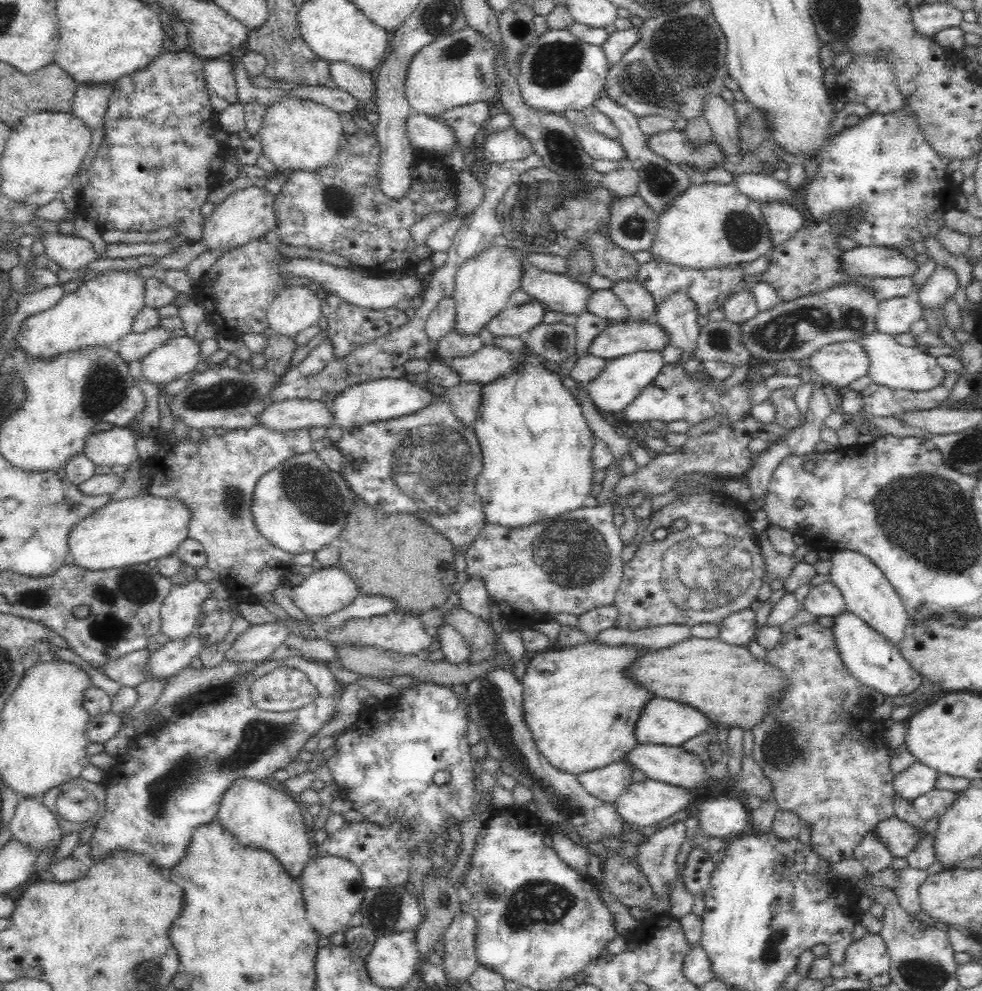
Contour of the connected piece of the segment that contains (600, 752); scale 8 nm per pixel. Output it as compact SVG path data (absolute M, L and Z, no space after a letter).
M588 643L577 644L573 647L564 647L555 651L540 651L528 659L525 673L521 679L523 683L522 713L524 713L524 721L526 721L526 725L528 725L528 731L530 731L530 739L534 739L536 751L538 751L540 755L544 755L544 758L550 762L552 767L578 776L580 773L588 772L588 770L599 769L624 759L627 752L639 743L634 736L636 720L638 720L642 708L653 698L653 695L646 688L639 686L636 681L628 679L628 677L622 673L622 670L628 668L630 664L634 664L634 658L636 658L638 654L642 654L642 652L646 652L646 649L630 646L608 646L602 643Z

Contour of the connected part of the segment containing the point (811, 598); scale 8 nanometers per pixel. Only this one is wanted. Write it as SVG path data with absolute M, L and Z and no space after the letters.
M829 581L820 586L813 586L808 596L800 603L799 608L817 618L834 617L845 612L846 604L840 590Z

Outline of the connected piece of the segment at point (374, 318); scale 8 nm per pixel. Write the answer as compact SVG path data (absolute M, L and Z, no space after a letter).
M324 289L322 291L324 294L321 297L321 313L328 323L326 338L332 345L334 360L346 358L348 354L356 350L357 346L375 341L377 338L391 333L395 328L404 326L409 321L406 313L398 310L396 306L384 310L366 309L350 304L331 290Z

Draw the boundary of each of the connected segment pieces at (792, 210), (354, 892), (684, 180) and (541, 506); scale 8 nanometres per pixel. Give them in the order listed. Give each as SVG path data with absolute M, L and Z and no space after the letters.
M760 201L760 209L772 241L771 252L804 227L805 220L802 214L791 204L783 204L780 201L770 204L768 201Z
M337 856L310 858L297 878L306 907L306 921L316 929L320 937L329 937L348 927L354 912L358 912L364 898L364 881L356 865Z
M606 88L603 89L602 93L599 93L599 98L593 103L593 106L599 112L602 112L620 132L620 144L624 148L628 159L630 159L632 168L636 170L639 176L639 185L635 194L644 199L644 202L656 215L663 214L672 200L678 194L682 194L692 183L686 171L648 149L648 136L643 134L640 127L638 127L638 117L608 97Z
M530 353L528 356L522 356L521 358L522 364L519 364L519 367L511 375L496 379L494 382L483 386L482 402L477 419L472 426L478 437L483 454L483 467L481 473L475 478L475 491L482 501L486 522L508 529L530 526L549 518L559 517L568 511L590 505L590 501L592 500L591 490L594 484L592 481L595 471L591 459L595 436L590 430L586 419L582 416L578 401L576 401L576 399L572 397L572 393L562 385L562 381L560 381L557 373L550 372L550 370L544 368L542 365L543 359L539 355Z

